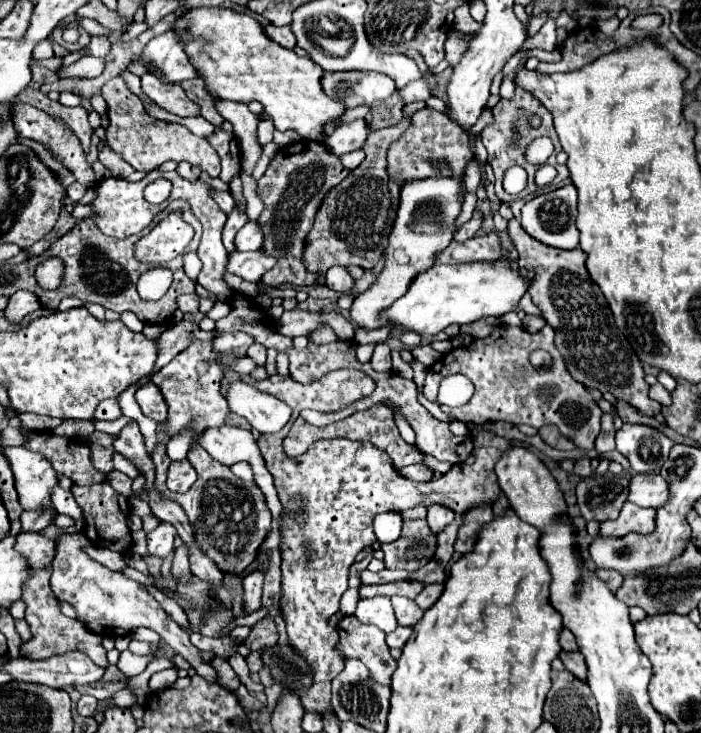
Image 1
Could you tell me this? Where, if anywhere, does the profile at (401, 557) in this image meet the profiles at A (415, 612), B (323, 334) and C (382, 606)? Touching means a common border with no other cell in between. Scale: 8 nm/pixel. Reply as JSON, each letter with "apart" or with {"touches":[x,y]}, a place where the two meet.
{"A":"apart","B":"apart","C":"apart"}

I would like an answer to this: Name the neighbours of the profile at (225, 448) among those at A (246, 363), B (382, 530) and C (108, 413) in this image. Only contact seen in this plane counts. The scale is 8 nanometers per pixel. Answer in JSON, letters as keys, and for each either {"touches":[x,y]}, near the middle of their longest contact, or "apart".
{"A":"apart","B":"apart","C":"apart"}

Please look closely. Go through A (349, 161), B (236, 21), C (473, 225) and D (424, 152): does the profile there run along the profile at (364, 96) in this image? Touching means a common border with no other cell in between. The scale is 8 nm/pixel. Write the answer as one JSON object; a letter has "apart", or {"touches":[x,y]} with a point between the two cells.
{"A":"apart","B":{"touches":[330,96]},"C":"apart","D":"apart"}

